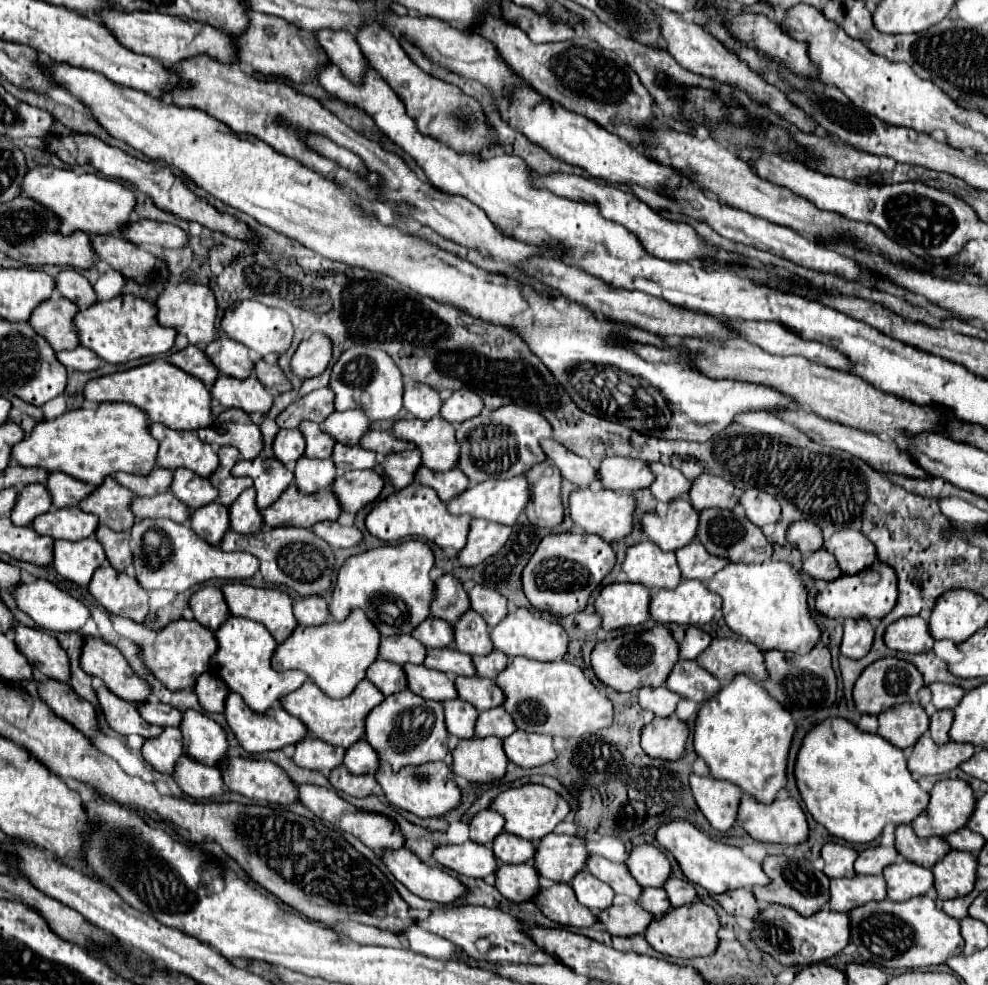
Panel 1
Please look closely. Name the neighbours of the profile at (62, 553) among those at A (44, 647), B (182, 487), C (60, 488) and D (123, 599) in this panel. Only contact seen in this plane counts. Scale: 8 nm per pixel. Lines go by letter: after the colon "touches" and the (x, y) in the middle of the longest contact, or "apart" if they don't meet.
A: apart
B: apart
C: apart
D: touches (94, 573)

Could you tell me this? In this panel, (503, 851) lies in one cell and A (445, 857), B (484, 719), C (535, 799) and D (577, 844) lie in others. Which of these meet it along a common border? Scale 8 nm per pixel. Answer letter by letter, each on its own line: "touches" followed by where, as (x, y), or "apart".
A: touches (494, 855)
B: apart
C: touches (520, 837)
D: touches (535, 852)

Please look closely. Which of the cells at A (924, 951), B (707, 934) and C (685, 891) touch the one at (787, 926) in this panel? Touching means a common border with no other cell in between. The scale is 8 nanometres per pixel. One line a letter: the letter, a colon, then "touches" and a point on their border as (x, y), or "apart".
A: touches (849, 927)
B: apart
C: apart

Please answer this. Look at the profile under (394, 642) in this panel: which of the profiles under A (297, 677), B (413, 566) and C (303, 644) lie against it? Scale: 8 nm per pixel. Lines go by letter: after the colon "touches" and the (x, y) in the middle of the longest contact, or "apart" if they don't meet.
A: apart
B: touches (396, 634)
C: touches (378, 647)

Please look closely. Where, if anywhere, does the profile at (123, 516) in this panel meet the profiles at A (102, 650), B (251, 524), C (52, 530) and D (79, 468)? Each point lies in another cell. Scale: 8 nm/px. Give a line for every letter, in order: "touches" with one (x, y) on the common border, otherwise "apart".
A: apart
B: apart
C: touches (91, 513)
D: touches (104, 479)

